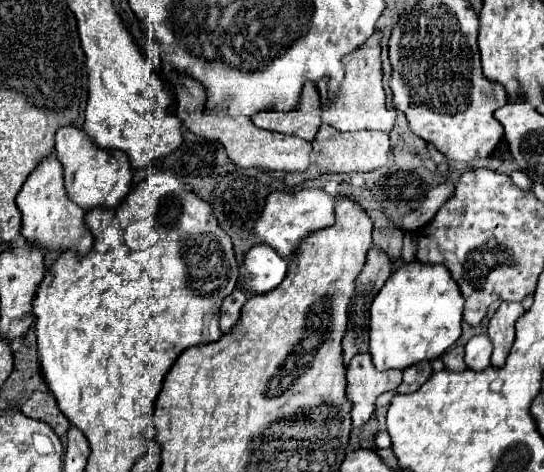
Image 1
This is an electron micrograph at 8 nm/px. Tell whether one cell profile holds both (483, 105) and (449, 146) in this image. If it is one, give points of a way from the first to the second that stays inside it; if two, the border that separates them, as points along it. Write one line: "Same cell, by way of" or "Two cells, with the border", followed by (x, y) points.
Same cell, by way of (468, 126)

